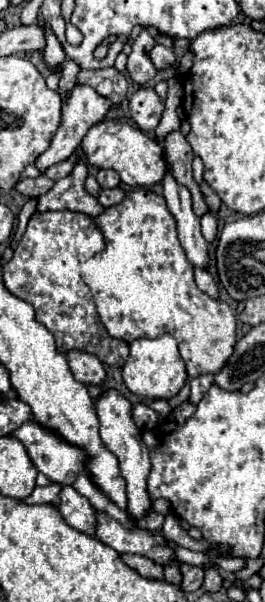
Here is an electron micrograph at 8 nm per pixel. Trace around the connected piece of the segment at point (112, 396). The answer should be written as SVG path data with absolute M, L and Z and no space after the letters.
M108 390L108 392L104 392L102 398L96 400L96 410L98 410L98 420L100 420L100 438L102 438L104 446L112 454L116 454L120 460L120 474L126 480L128 514L134 520L140 520L152 510L152 500L150 500L148 488L146 488L146 480L148 480L148 472L150 472L150 456L148 456L148 448L142 440L140 430L132 422L132 404L120 392Z

